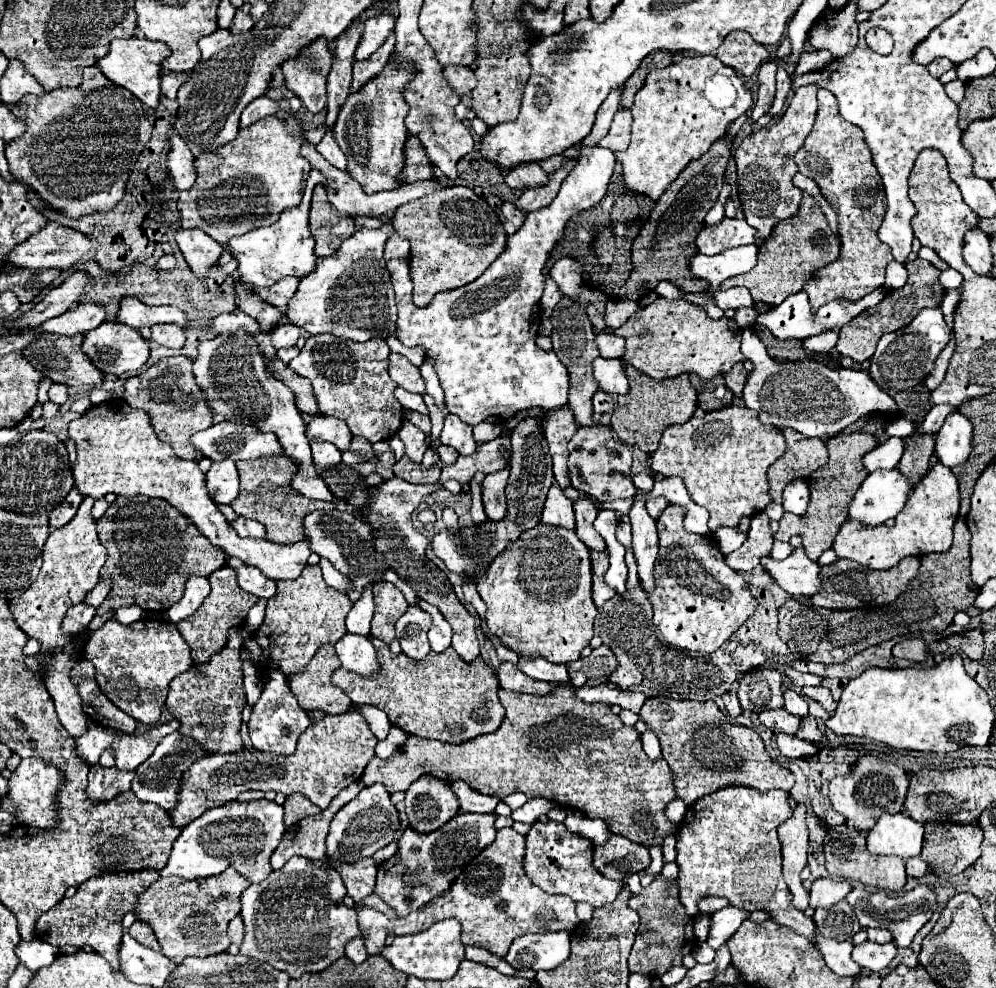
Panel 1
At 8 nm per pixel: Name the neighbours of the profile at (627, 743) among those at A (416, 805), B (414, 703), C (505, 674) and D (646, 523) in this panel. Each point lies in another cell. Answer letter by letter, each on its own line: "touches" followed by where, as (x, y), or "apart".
A: touches (430, 775)
B: touches (473, 737)
C: touches (527, 693)
D: apart

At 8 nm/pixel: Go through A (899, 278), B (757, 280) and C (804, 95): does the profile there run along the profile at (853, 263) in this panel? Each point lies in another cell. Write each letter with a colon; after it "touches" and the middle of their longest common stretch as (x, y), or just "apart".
A: touches (885, 272)
B: touches (827, 263)
C: touches (810, 131)

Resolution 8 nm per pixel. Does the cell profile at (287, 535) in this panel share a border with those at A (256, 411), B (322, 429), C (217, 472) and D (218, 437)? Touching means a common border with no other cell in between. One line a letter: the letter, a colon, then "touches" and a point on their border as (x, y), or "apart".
A: touches (299, 491)
B: apart
C: touches (239, 483)
D: touches (259, 457)

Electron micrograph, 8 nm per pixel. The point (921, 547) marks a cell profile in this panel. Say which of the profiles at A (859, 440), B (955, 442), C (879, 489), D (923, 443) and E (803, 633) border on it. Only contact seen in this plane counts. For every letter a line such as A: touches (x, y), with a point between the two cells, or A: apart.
A: touches (836, 533)
B: touches (943, 464)
C: touches (865, 523)
D: touches (924, 474)
E: touches (950, 546)

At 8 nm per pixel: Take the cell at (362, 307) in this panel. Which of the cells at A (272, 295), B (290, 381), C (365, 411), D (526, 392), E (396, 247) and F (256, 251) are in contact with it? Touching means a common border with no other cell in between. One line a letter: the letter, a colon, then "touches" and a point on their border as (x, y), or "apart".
A: touches (293, 295)
B: apart
C: touches (349, 339)
D: touches (394, 296)
E: touches (384, 246)
F: touches (313, 270)

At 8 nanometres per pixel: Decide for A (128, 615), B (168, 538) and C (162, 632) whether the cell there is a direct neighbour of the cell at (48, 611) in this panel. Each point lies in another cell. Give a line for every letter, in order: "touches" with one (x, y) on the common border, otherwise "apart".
A: apart
B: touches (104, 547)
C: touches (83, 647)

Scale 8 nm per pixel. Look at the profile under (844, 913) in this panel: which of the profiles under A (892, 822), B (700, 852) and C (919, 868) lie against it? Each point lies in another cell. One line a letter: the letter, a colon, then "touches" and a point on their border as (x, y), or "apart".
A: apart
B: touches (815, 924)
C: apart

